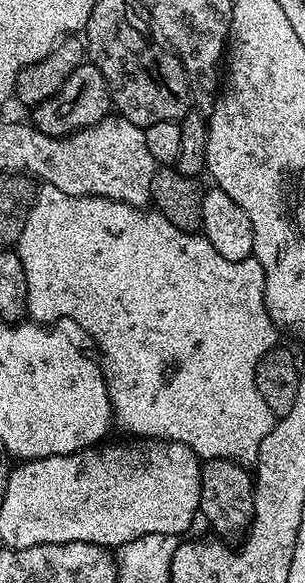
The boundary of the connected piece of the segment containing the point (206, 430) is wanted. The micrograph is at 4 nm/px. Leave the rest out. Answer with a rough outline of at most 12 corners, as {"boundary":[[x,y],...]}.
{"boundary":[[43,186],[28,315],[102,350],[113,418],[257,456],[257,259]]}

